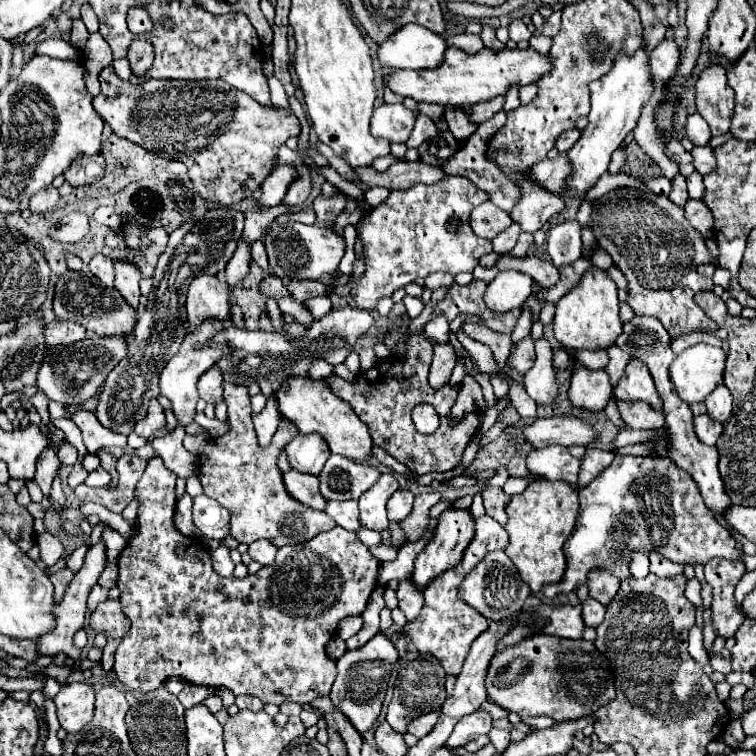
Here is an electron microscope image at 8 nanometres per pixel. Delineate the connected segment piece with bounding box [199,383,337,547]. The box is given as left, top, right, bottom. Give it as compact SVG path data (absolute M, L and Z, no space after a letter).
M223 383L223 399L227 403L227 425L229 431L221 437L209 439L203 453L199 455L199 481L203 493L219 501L225 509L231 511L229 535L239 543L253 543L257 539L267 539L275 547L297 545L313 539L319 531L329 531L337 523L325 513L311 507L303 507L297 499L287 495L283 487L283 473L277 467L277 459L285 445L299 435L299 429L287 419L281 417L279 429L273 435L269 447L259 447L253 423L251 423L251 405L247 387Z

